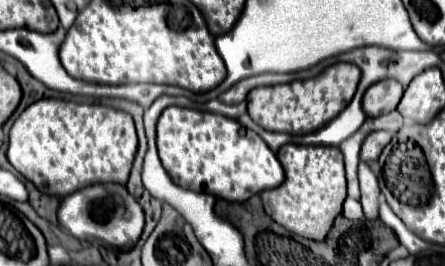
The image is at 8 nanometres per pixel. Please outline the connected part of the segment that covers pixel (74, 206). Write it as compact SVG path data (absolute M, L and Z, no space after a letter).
M95 183L63 197L57 211L57 219L73 237L95 237L117 249L133 249L145 225L143 207L135 201L133 195L129 195L123 185L117 183Z

